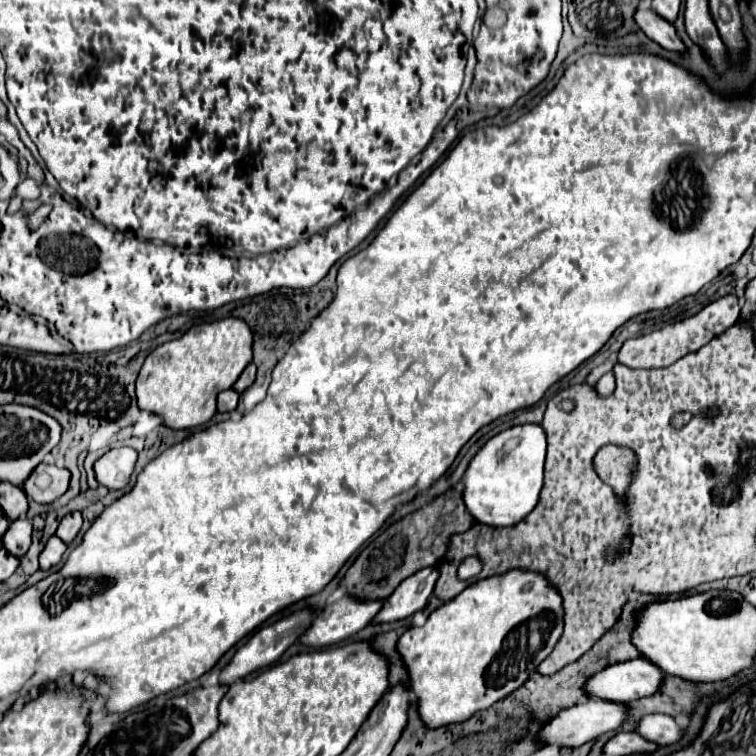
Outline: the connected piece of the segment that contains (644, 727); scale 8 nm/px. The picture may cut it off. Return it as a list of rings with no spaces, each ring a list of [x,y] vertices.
[[[650,714],[638,724],[638,732],[646,736],[646,740],[654,740],[660,746],[670,746],[684,736],[684,728],[680,728],[672,716],[666,714]]]

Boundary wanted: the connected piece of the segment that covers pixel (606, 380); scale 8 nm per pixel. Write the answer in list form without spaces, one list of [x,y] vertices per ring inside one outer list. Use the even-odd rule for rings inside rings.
[[[609,371],[602,376],[595,385],[596,391],[600,396],[609,396],[615,389],[615,379],[613,371]]]

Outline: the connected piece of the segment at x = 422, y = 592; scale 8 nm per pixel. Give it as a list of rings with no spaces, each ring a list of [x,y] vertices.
[[[422,568],[410,580],[404,580],[394,594],[384,602],[384,608],[380,616],[376,616],[374,622],[392,622],[402,620],[418,610],[422,610],[428,602],[430,592],[434,590],[434,584],[438,580],[438,568]]]

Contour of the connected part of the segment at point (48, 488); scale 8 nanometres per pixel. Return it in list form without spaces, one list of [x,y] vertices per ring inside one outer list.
[[[40,464],[34,468],[32,476],[34,480],[24,482],[24,492],[38,504],[52,504],[68,490],[70,472],[66,468]]]

